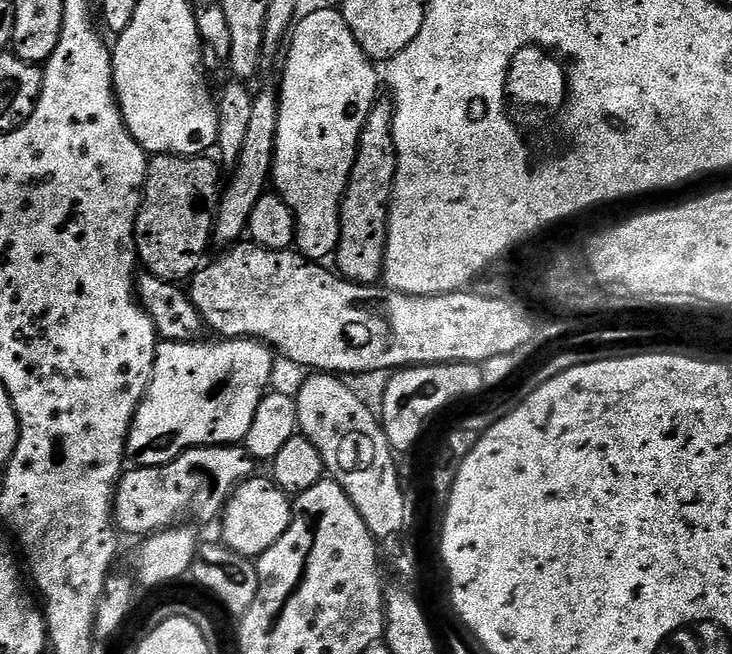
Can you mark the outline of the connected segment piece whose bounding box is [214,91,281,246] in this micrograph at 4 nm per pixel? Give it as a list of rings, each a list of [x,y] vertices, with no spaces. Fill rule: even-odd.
[[[259,93],[253,102],[250,128],[246,142],[242,148],[240,160],[232,173],[232,181],[227,181],[220,198],[220,211],[216,214],[215,239],[232,246],[247,233],[250,214],[254,214],[254,206],[258,206],[258,198],[266,195],[267,186],[272,175],[272,162],[276,159],[277,132],[279,130],[281,101],[277,93]],[[241,235],[241,236],[240,236]],[[240,236],[240,237],[239,237]]]

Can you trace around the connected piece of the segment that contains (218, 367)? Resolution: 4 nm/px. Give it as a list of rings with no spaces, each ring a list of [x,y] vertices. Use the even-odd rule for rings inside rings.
[[[224,338],[220,344],[200,344],[201,342],[164,342],[156,349],[156,366],[152,381],[148,387],[148,392],[144,395],[144,400],[136,407],[136,417],[132,420],[132,429],[128,432],[126,441],[126,452],[132,456],[137,465],[141,468],[146,466],[162,466],[168,464],[174,458],[178,458],[189,448],[203,448],[205,446],[236,446],[250,434],[250,426],[254,422],[254,416],[258,414],[258,406],[262,398],[269,391],[268,383],[272,380],[272,356],[273,349],[269,348],[263,340],[249,340],[247,338]]]

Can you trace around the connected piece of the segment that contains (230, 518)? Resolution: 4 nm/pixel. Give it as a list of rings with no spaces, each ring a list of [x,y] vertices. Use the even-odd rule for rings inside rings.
[[[271,479],[245,480],[236,487],[222,513],[223,543],[245,558],[260,557],[263,552],[270,550],[270,546],[274,546],[274,542],[278,542],[278,538],[282,538],[282,534],[286,534],[292,521],[292,506],[289,493],[276,487]]]

